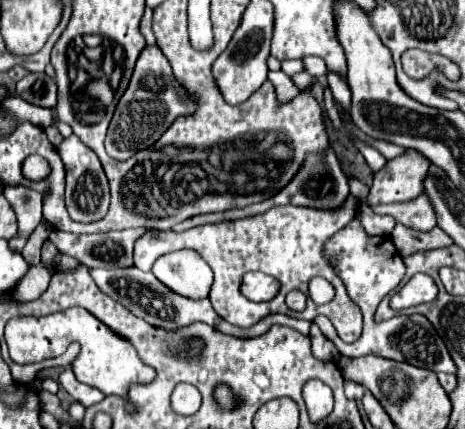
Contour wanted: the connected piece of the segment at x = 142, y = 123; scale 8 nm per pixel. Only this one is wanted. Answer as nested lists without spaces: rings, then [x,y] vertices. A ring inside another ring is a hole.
[[[146,46],[138,60],[128,84],[128,90],[120,98],[114,118],[110,122],[106,134],[106,152],[116,160],[126,160],[136,154],[136,150],[144,150],[152,146],[166,128],[182,114],[190,114],[194,110],[194,100],[188,98],[184,88],[172,74],[172,68],[166,56],[158,46]]]

